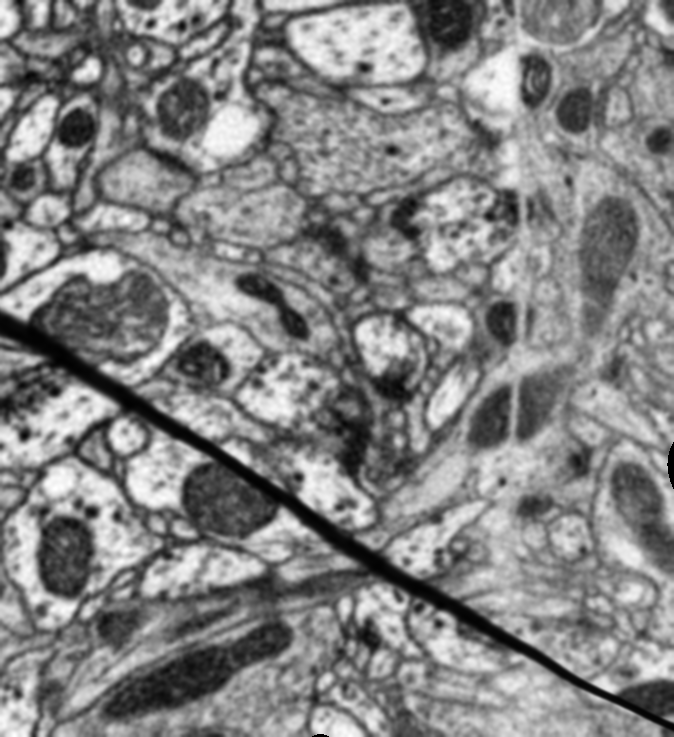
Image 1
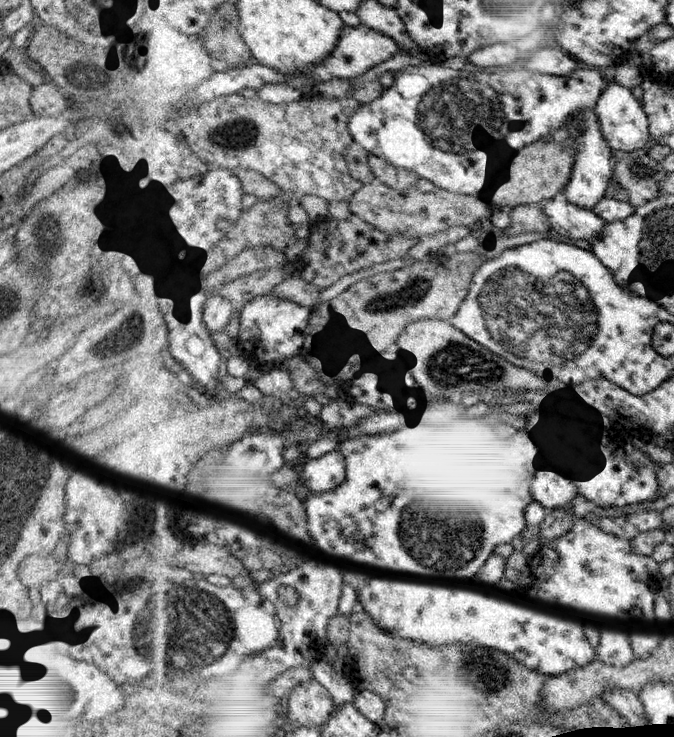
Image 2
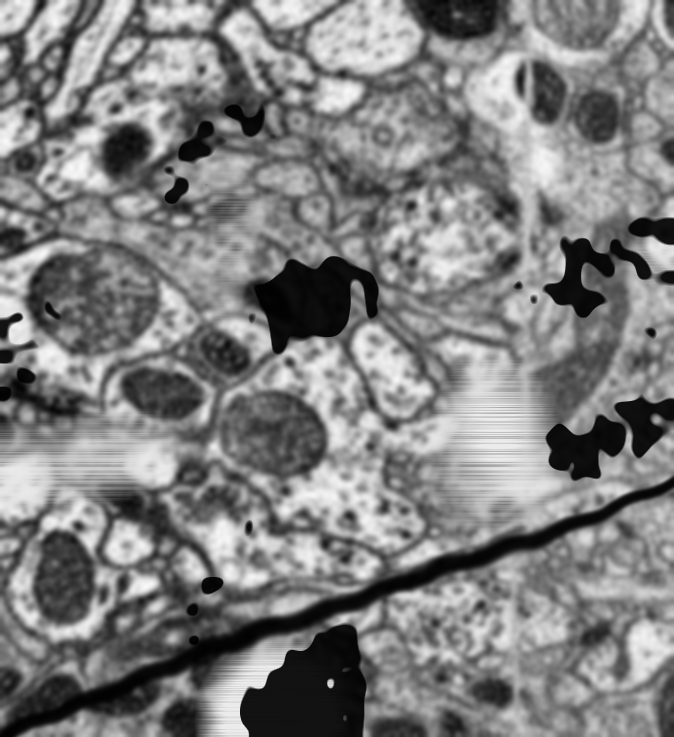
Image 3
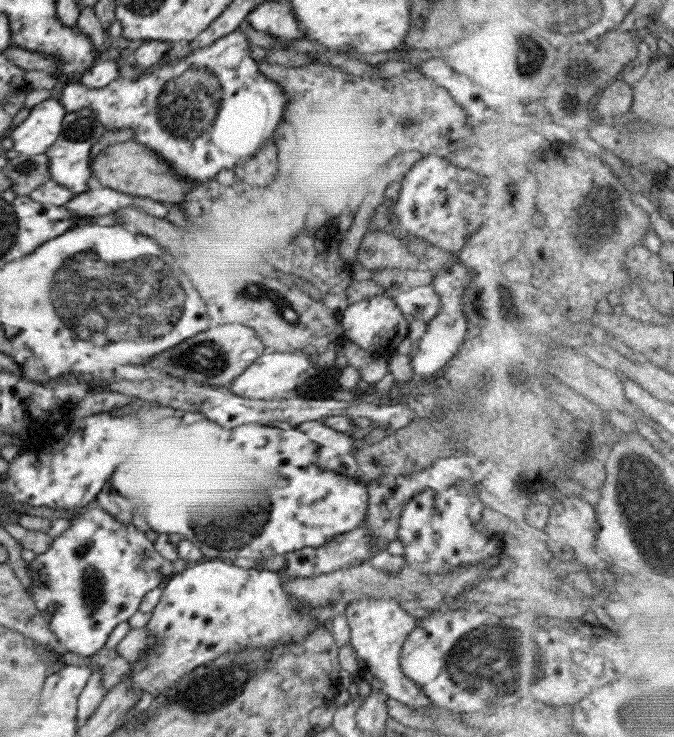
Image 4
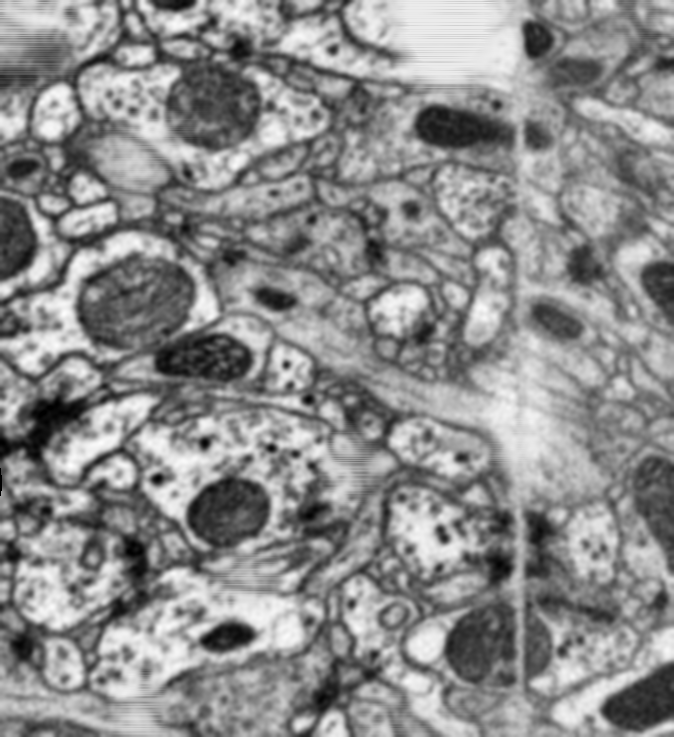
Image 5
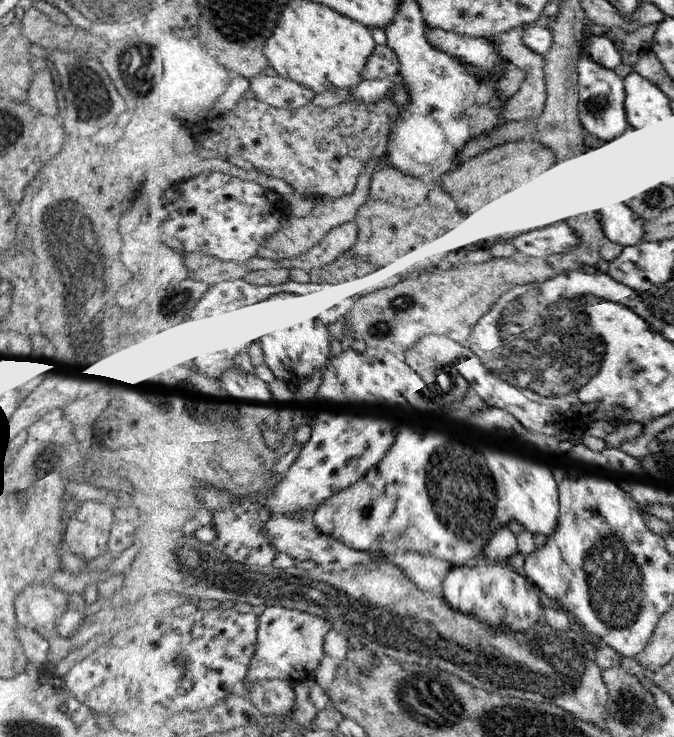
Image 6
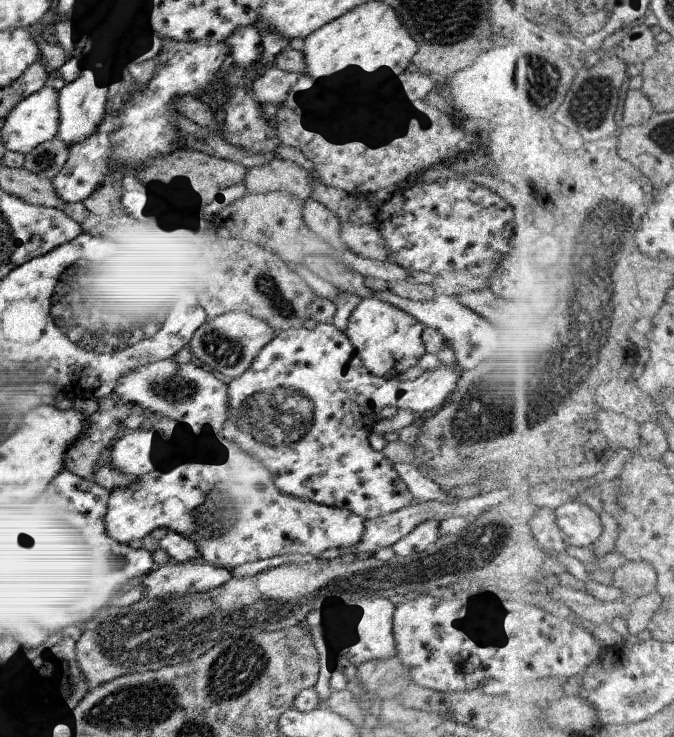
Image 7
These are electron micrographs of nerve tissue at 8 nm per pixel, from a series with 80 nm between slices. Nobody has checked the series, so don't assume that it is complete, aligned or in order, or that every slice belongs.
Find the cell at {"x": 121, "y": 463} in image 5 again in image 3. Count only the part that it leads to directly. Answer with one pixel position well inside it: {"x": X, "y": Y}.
{"x": 306, "y": 439}

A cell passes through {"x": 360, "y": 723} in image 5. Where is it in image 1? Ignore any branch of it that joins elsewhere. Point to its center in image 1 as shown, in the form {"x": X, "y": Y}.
{"x": 383, "y": 662}

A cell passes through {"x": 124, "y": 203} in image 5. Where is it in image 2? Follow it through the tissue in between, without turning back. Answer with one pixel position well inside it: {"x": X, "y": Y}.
{"x": 367, "y": 318}

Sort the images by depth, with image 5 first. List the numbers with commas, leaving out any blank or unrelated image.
5, 2, 4, 1, 6, 7, 3

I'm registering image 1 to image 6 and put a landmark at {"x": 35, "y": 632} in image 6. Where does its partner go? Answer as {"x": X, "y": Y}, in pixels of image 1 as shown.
{"x": 636, "y": 608}

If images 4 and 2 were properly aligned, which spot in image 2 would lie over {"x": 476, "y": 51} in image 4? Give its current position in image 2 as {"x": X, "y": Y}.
{"x": 185, "y": 62}

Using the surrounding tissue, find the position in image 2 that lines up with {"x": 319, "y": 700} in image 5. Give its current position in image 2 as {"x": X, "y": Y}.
{"x": 358, "y": 687}

